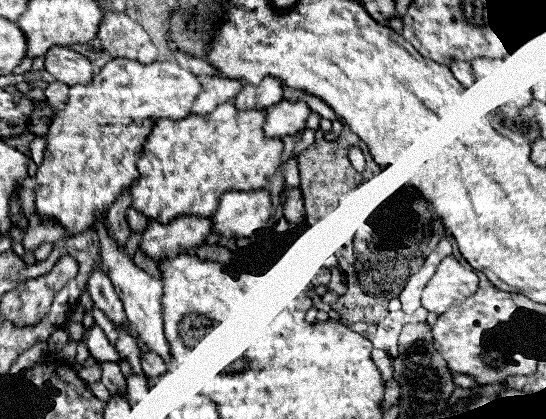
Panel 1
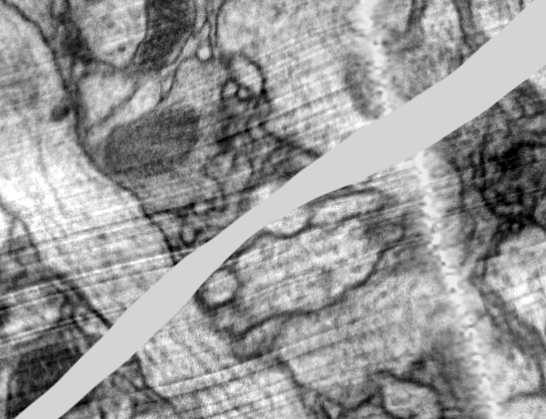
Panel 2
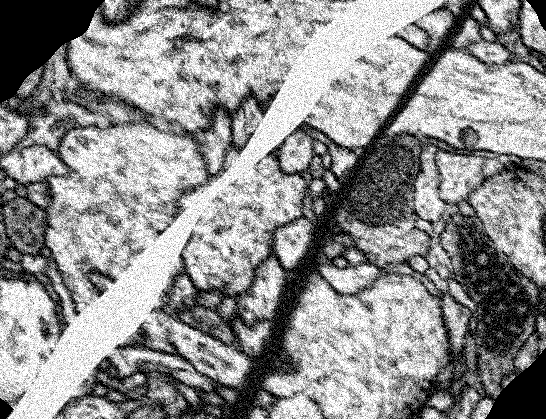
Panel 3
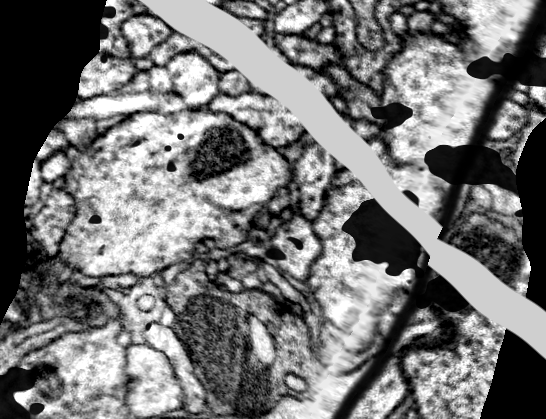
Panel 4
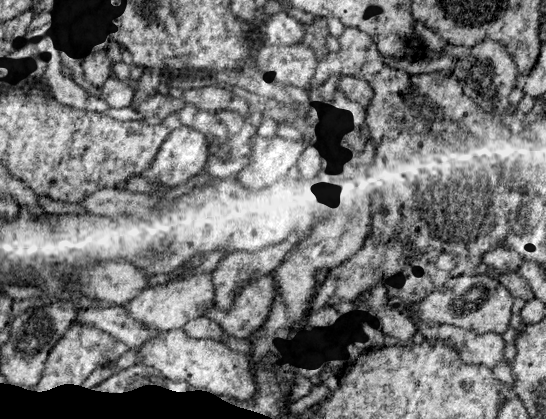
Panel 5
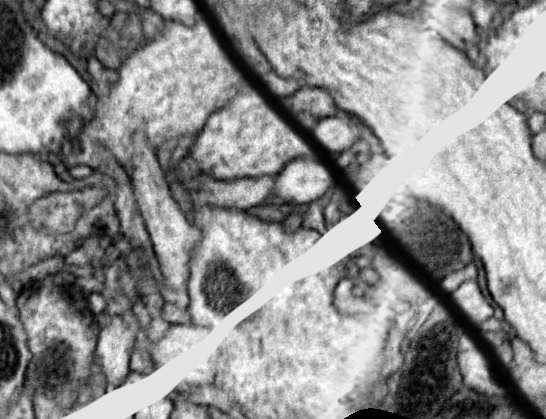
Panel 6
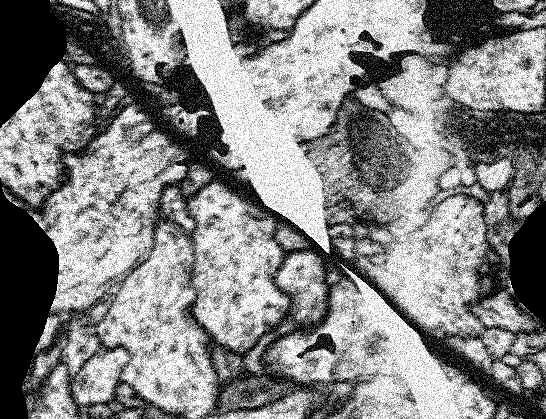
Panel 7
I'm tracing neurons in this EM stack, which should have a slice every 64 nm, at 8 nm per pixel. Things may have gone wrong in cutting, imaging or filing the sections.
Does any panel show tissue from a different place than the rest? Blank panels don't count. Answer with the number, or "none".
5

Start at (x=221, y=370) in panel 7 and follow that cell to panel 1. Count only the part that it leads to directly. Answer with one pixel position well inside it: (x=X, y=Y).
(x=117, y=225)

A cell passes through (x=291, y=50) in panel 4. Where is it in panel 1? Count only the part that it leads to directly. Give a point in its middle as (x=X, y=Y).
(x=101, y=293)

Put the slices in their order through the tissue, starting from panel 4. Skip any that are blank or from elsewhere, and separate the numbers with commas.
4, 1, 6, 3, 2, 7

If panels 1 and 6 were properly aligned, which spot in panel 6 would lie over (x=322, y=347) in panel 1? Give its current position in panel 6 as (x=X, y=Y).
(x=343, y=329)

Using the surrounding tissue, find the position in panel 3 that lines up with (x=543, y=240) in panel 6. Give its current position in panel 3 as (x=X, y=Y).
(x=465, y=91)

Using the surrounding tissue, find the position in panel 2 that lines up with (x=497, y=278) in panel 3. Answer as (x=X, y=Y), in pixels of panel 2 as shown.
(x=169, y=4)

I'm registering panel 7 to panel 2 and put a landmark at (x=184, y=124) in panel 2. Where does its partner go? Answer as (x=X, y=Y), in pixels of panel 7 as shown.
(x=393, y=180)

